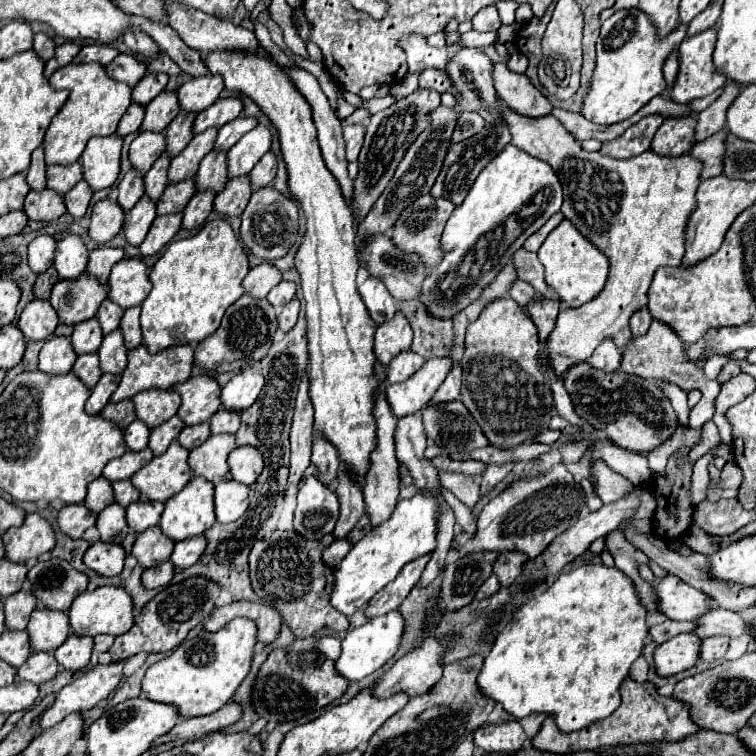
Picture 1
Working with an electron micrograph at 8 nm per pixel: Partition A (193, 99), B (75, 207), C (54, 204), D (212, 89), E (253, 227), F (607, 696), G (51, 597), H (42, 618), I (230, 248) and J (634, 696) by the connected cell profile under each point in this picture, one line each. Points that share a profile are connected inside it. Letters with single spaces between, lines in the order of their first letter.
A D
B
C
E
F
G
H
I
J

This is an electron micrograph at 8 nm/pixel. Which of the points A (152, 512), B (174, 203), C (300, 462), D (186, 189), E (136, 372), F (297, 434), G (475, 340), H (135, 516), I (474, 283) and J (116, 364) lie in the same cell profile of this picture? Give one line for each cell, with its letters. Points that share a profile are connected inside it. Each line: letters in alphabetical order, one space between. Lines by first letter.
A H
B D
C F
E
G
I
J

